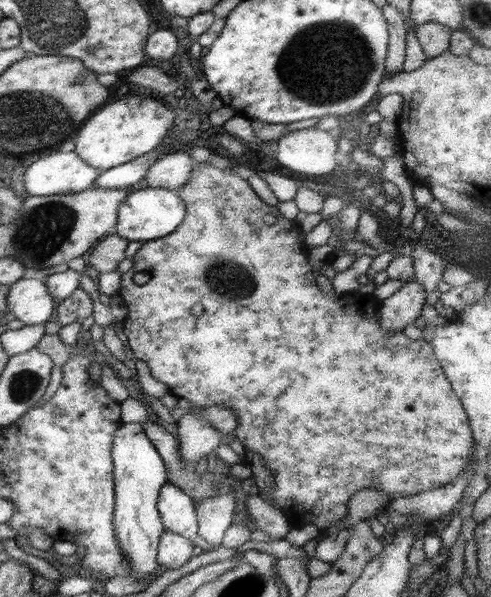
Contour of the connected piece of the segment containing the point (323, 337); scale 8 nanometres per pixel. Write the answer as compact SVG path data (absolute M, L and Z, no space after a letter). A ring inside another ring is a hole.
M212 162L200 163L196 168L194 165L190 178L177 192L186 206L179 227L165 237L143 242L141 249L133 257L133 266L121 274L118 294L127 308L123 328L128 337L128 347L135 359L144 361L149 366L150 374L164 383L172 395L187 399L200 408L225 404L237 413L238 426L234 434L245 447L245 452L249 449L267 459L267 465L273 471L275 479L275 502L291 528L301 529L305 525L315 525L323 531L330 526L339 525L349 515L347 501L351 499L351 495L365 487L377 487L377 491L381 489L395 500L441 488L447 483L453 483L467 471L469 463L473 461L471 455L475 445L471 427L467 423L468 417L436 358L433 346L423 336L411 339L402 331L383 331L380 324L381 300L374 298L370 290L358 293L335 292L334 296L325 294L315 281L315 270L309 264L308 248L301 242L296 220L283 217L278 206L265 204L252 190L248 180L241 178L234 168L220 169ZM137 273L147 273L149 281L143 285L135 283L133 275Z

